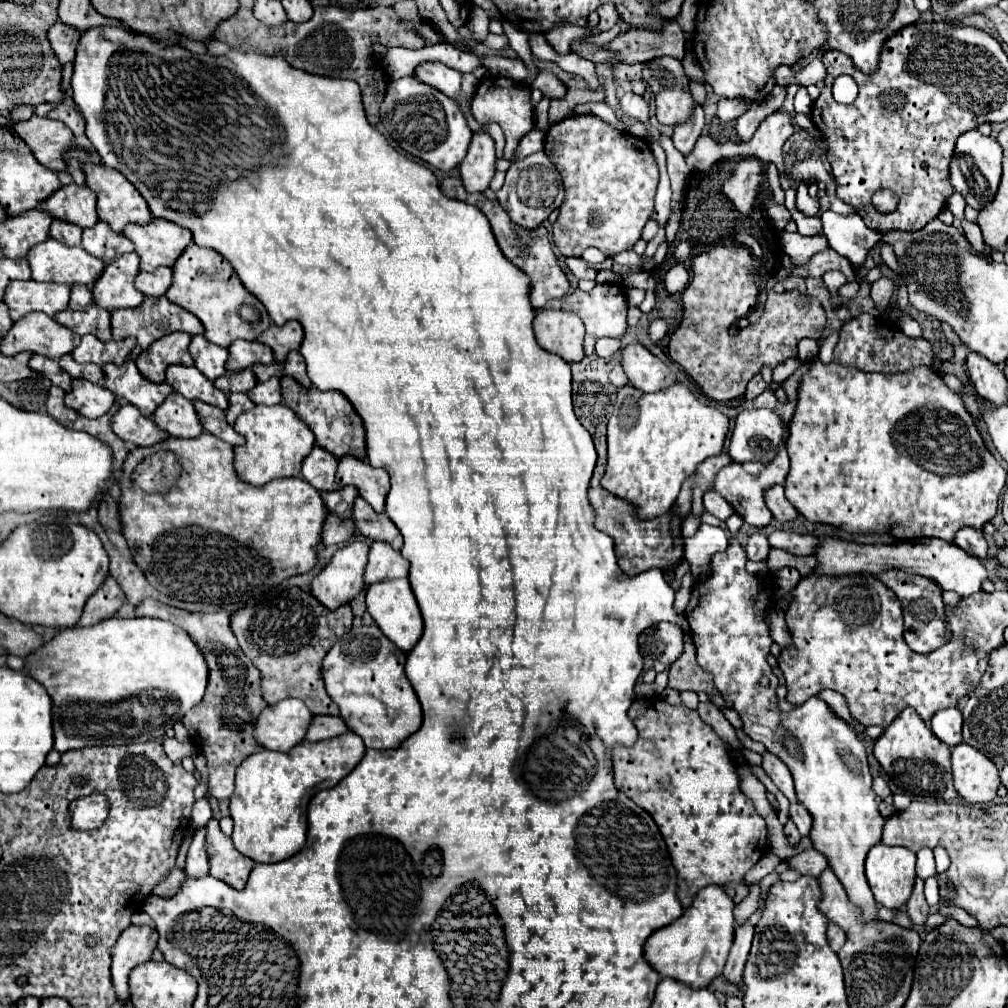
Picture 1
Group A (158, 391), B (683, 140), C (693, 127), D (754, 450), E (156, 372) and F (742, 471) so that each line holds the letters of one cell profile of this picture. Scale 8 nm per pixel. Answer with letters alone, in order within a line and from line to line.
A
B C
D
E
F

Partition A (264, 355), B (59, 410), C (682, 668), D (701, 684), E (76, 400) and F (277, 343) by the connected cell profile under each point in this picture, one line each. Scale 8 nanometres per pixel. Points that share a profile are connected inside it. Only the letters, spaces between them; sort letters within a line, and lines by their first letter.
A
B
C D
E
F

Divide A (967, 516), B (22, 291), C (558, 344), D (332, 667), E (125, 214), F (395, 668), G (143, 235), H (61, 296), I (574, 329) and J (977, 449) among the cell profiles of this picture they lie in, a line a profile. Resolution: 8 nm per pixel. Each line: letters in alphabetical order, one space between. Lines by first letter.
A J
B H
C I
D F
E
G

